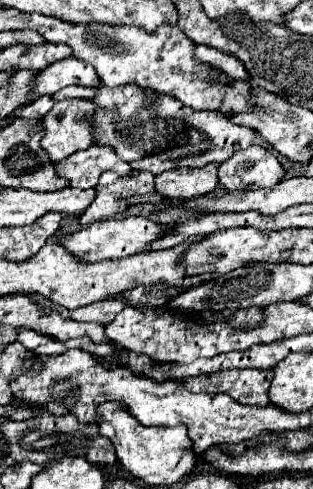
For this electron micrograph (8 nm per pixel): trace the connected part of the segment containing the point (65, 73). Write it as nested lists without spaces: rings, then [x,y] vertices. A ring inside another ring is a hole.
[[[67,57],[61,59],[53,65],[49,65],[45,71],[37,73],[31,91],[27,95],[27,103],[35,101],[41,95],[55,95],[59,89],[67,87],[67,85],[87,85],[87,87],[95,87],[101,81],[97,79],[97,73],[93,71],[91,65],[87,65],[85,61],[79,61],[75,57]]]

